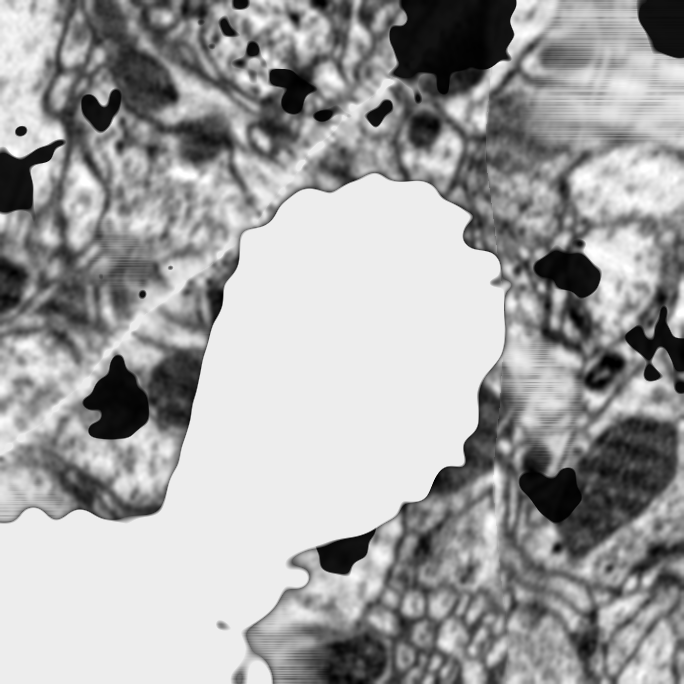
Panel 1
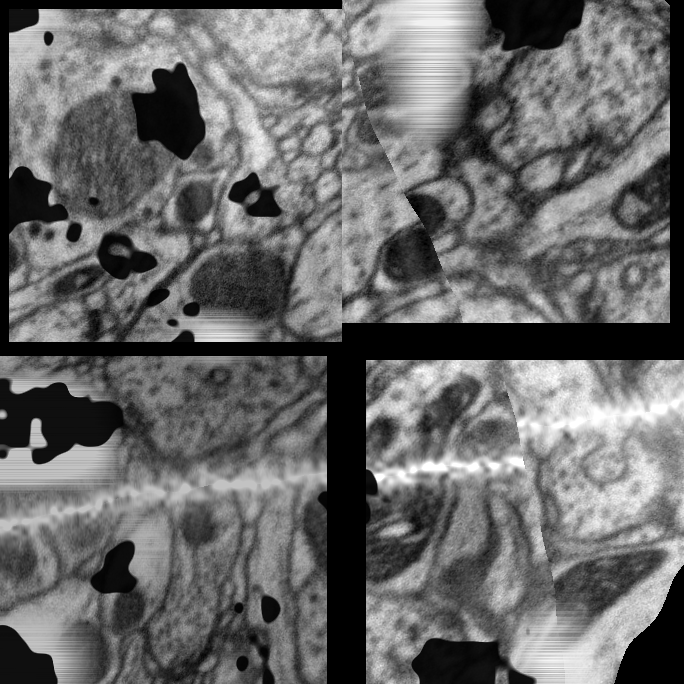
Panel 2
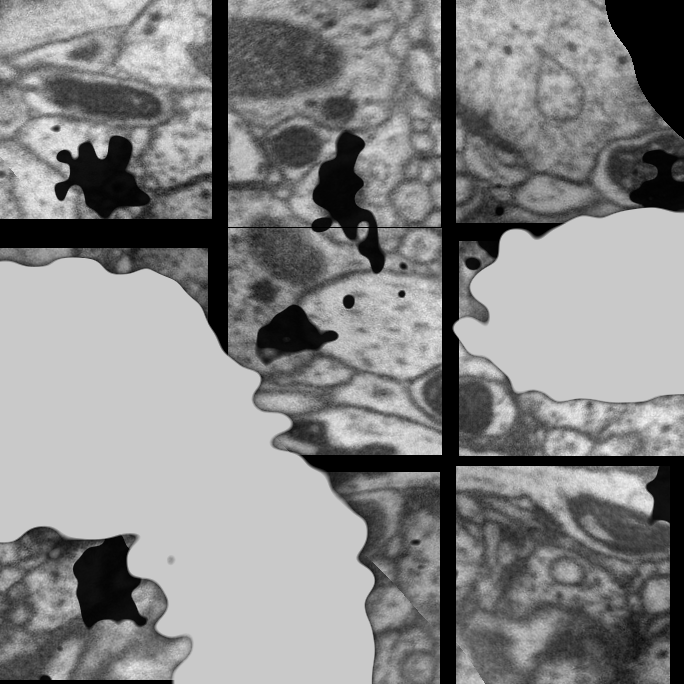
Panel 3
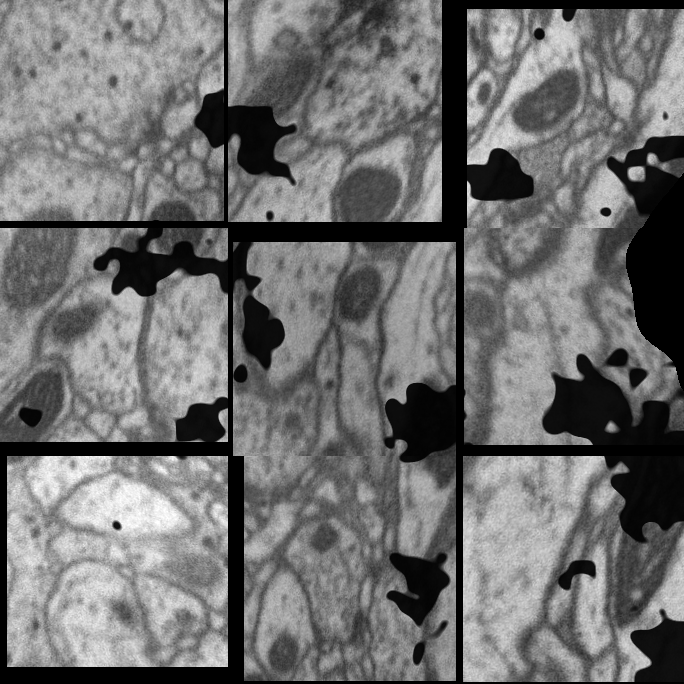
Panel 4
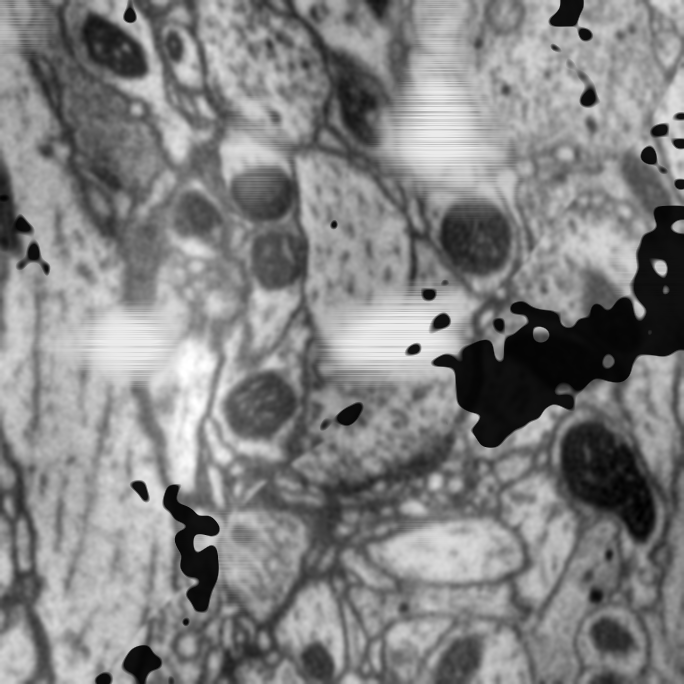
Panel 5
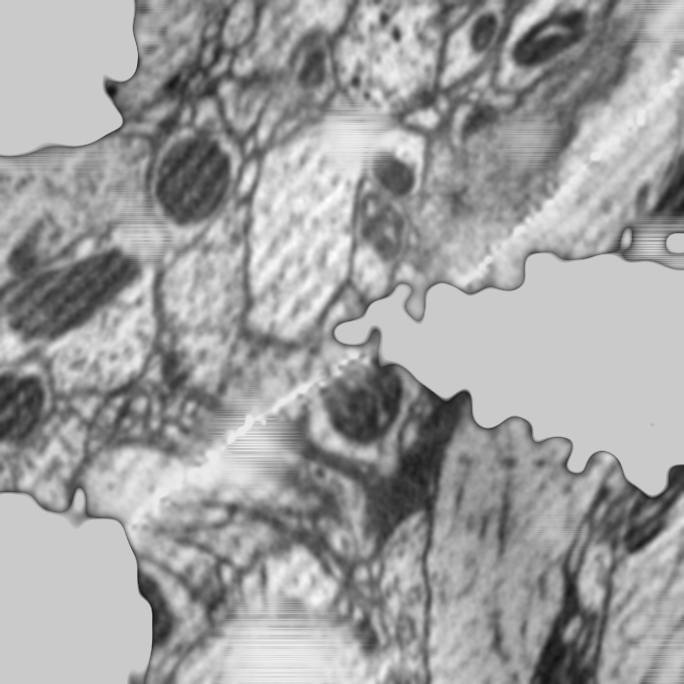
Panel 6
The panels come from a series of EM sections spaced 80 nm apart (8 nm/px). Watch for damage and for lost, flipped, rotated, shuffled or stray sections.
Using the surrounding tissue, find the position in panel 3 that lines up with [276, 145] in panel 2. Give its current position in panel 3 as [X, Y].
[408, 150]

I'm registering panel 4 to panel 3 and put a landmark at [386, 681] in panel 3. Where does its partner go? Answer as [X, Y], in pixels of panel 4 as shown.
[611, 339]

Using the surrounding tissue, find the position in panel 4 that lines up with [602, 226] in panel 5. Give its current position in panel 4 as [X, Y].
[35, 178]

